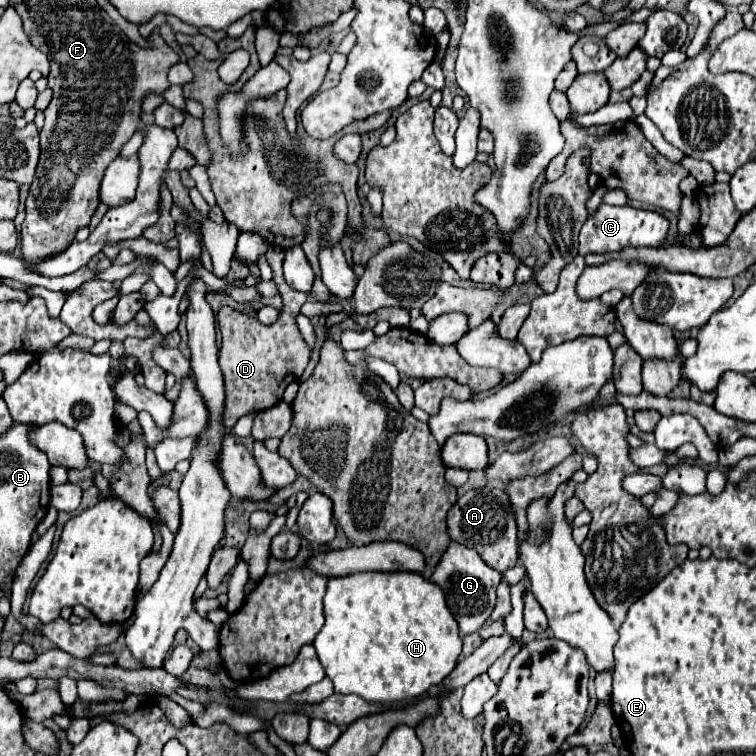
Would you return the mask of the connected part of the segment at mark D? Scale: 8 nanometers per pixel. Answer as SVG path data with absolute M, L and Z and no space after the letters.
M270 247L266 251L266 259L274 271L274 281L284 299L284 311L280 313L278 321L272 325L262 325L258 319L250 319L250 315L244 315L230 307L222 307L216 313L222 331L220 369L224 375L224 389L226 389L224 423L228 427L234 427L234 423L246 413L264 411L274 403L278 403L282 399L282 391L286 389L286 377L288 383L298 379L304 373L310 359L310 351L296 325L296 315L300 313L300 307L308 301L308 295L284 283L284 275L282 275L284 249Z

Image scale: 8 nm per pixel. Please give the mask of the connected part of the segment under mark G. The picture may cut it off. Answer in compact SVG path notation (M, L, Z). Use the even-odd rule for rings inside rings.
M450 541L448 549L440 557L434 573L430 575L430 581L440 585L440 589L444 591L444 597L446 597L446 605L460 625L460 633L468 635L468 633L478 631L488 621L488 617L494 609L496 587L502 581L502 573L488 567L474 549L468 549L466 545L462 545L458 541Z

